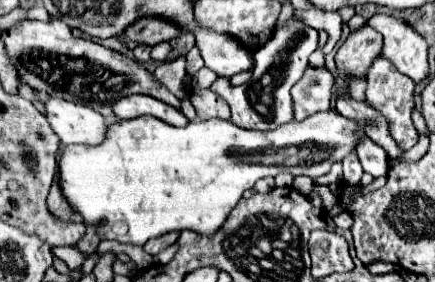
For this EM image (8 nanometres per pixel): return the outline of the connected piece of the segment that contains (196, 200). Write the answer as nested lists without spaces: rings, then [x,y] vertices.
[[[334,110],[318,112],[306,122],[288,122],[268,132],[244,130],[234,126],[230,120],[194,120],[184,128],[174,128],[154,116],[140,116],[124,122],[116,122],[108,128],[106,140],[100,146],[66,146],[60,144],[58,152],[58,174],[64,198],[76,212],[84,216],[86,224],[102,228],[102,240],[118,240],[122,244],[144,246],[150,238],[162,236],[172,230],[196,230],[202,234],[214,234],[228,218],[230,210],[242,198],[244,190],[252,190],[260,178],[278,176],[280,172],[292,172],[294,168],[284,164],[266,164],[264,156],[276,154],[286,148],[308,148],[310,156],[304,166],[312,178],[330,172],[332,164],[342,160],[348,152],[356,150],[358,136],[364,134],[362,126],[336,114]]]

